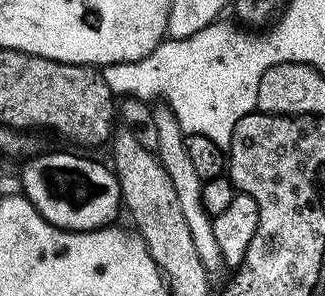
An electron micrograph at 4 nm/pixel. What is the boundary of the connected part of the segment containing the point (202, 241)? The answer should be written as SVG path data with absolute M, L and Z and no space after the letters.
M168 109L154 111L157 130L156 154L164 173L168 173L172 181L172 189L176 189L176 201L180 201L180 213L184 213L184 221L188 223L188 233L192 233L192 242L196 245L196 253L200 253L200 261L204 265L207 275L217 277L224 271L224 264L220 257L220 247L216 245L216 235L212 216L202 205L202 184L204 180L196 177L196 169L188 162L188 153L184 150L187 134L182 130L176 117Z

